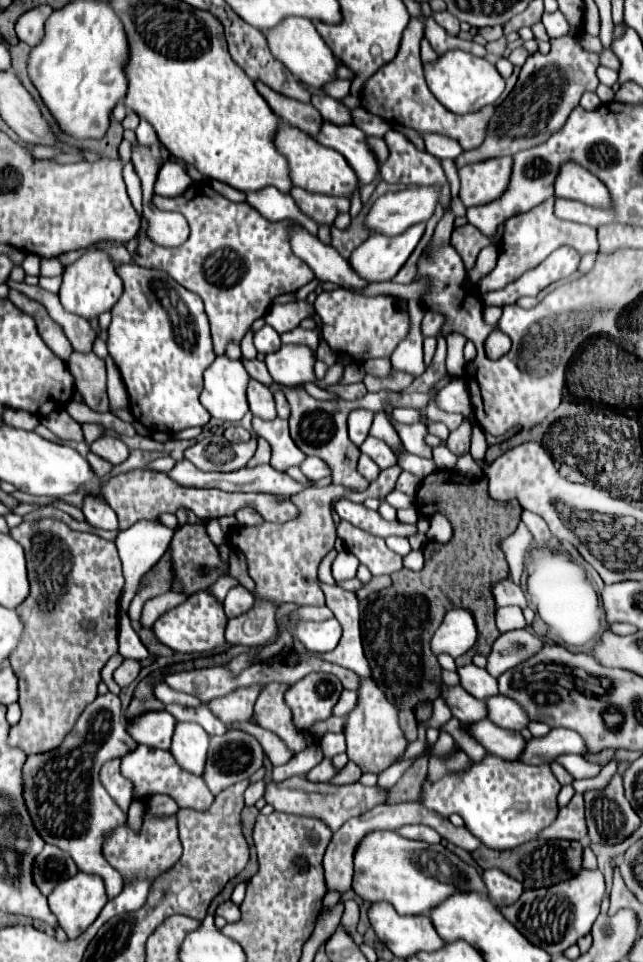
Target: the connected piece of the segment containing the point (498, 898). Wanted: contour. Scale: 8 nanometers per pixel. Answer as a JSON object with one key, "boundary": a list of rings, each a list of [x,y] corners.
{"boundary":[[[499,869],[483,871],[483,879],[485,879],[485,885],[487,885],[491,901],[497,907],[515,903],[519,899],[519,895],[523,893],[523,885],[517,879],[509,877],[507,873],[499,871]]]}

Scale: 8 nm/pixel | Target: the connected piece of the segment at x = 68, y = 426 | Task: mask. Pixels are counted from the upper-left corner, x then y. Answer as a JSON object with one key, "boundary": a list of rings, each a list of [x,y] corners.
{"boundary":[[[57,409],[57,411],[49,413],[47,417],[41,419],[41,423],[47,429],[51,429],[55,435],[59,435],[61,439],[73,439],[73,441],[81,441],[83,439],[81,423],[77,423],[65,409]]]}

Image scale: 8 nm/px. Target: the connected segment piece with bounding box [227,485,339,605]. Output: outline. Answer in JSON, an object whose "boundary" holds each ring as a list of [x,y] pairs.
{"boundary":[[[333,485],[315,491],[315,509],[303,511],[299,519],[287,523],[259,523],[253,527],[233,527],[227,535],[229,545],[239,549],[249,567],[251,579],[257,583],[257,595],[277,603],[297,605],[325,605],[323,591],[317,579],[317,567],[321,559],[335,545],[335,525],[331,519],[331,501],[339,499],[333,493]]]}

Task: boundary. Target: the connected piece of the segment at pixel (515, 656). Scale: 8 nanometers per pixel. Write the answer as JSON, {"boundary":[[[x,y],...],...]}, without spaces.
{"boundary":[[[527,629],[503,633],[493,643],[491,655],[487,657],[487,671],[493,677],[499,677],[507,669],[529,659],[529,655],[535,655],[541,647],[543,647],[543,639]]]}

